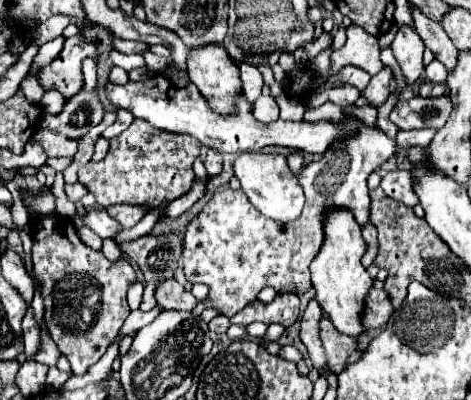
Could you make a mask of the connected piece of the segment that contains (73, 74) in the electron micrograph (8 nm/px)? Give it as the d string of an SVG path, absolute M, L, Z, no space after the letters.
M81 35L65 39L65 47L61 55L47 67L39 71L39 81L47 89L57 89L63 95L77 93L83 85L81 75L81 61L85 57L95 59L95 43L87 43L81 39Z

